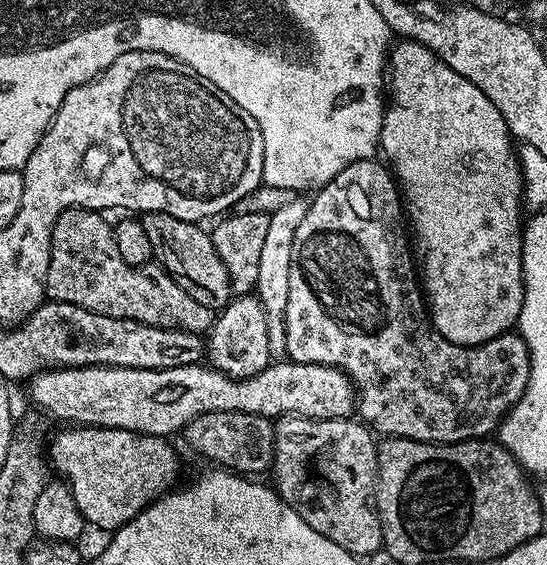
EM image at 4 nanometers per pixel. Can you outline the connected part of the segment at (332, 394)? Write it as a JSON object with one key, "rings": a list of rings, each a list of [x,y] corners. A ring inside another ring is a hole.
{"rings":[[[288,359],[274,360],[263,371],[259,371],[253,377],[228,377],[226,373],[220,373],[218,369],[210,367],[205,363],[196,365],[184,365],[183,367],[171,367],[170,369],[124,369],[123,367],[115,367],[114,365],[74,365],[72,367],[58,367],[56,369],[47,369],[40,373],[34,374],[29,385],[29,397],[42,409],[45,413],[50,413],[53,417],[65,421],[61,423],[72,423],[77,427],[100,427],[103,429],[126,429],[127,431],[135,431],[136,433],[146,433],[152,437],[168,438],[169,433],[180,434],[187,423],[191,419],[195,419],[199,415],[207,415],[211,411],[239,411],[240,413],[254,413],[260,417],[268,417],[270,419],[278,419],[286,414],[293,414],[299,417],[317,417],[319,420],[335,419],[336,417],[348,418],[353,412],[353,397],[355,401],[355,386],[353,380],[349,378],[343,370],[335,368],[334,365],[316,365],[315,363],[299,363]],[[97,377],[101,377],[101,381],[105,386],[102,387],[101,393],[97,393],[97,389],[93,384],[96,383]]]}

